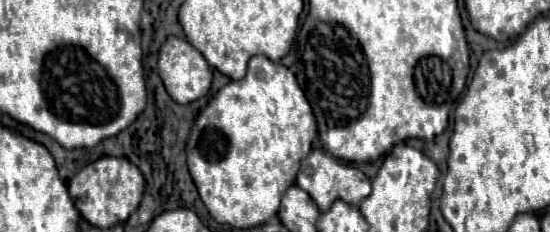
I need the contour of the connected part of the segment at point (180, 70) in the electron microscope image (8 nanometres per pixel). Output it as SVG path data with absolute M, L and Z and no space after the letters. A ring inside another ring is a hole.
M168 37L158 53L158 73L166 85L168 95L176 101L176 103L190 103L196 101L200 97L204 97L210 91L210 83L212 83L212 69L208 65L208 61L202 57L202 53L198 49L194 49L186 39L180 37Z

